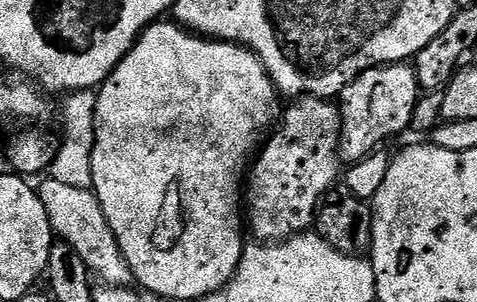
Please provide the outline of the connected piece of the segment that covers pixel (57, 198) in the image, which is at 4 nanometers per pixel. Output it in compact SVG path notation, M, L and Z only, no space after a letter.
M50 178L43 179L38 181L40 184L37 184L37 191L41 198L41 206L45 206L52 233L65 241L87 263L88 273L95 275L96 272L104 285L130 285L133 280L131 267L123 260L119 243L111 233L111 227L107 225L107 219L94 191L91 188L77 190L77 186L68 186Z

